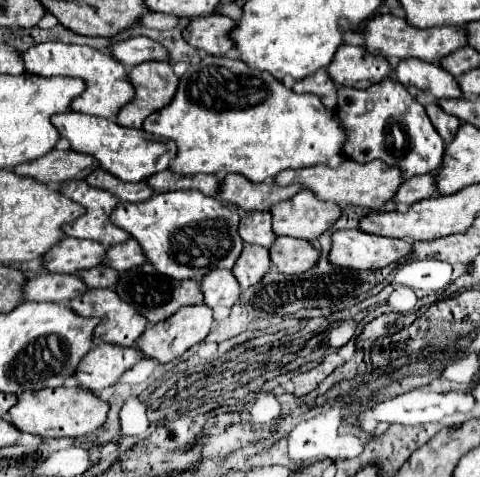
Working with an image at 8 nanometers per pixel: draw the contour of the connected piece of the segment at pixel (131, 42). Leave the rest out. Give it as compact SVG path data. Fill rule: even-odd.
M131 37L123 43L117 43L111 47L111 53L129 69L145 61L167 61L167 51L147 37Z

